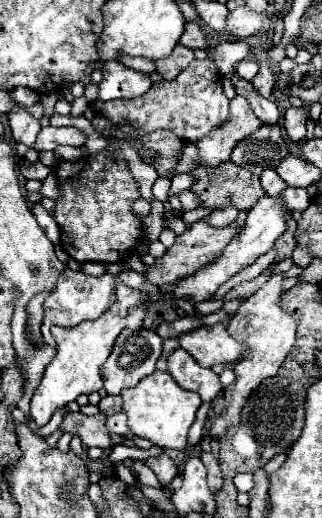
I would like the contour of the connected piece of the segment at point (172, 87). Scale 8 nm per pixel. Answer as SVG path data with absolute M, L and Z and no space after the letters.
M207 57L203 61L193 61L177 79L153 83L151 89L137 99L117 99L109 103L93 103L91 109L95 113L107 115L113 123L129 121L133 127L139 127L141 133L151 133L155 129L173 131L185 143L197 143L209 131L223 127L229 121L229 99L223 93L223 83L219 69L213 59Z

